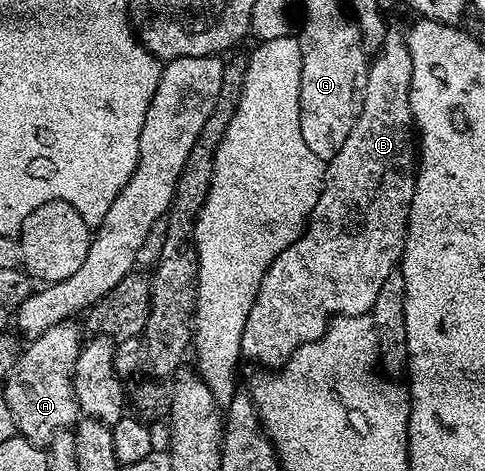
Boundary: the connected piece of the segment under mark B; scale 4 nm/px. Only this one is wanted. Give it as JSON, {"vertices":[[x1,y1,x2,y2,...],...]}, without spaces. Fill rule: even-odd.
{"vertices":[[388,30,383,44,370,60,367,69,367,80,363,90,363,104,361,113,357,117,357,125,349,129,349,137,345,137,345,145,337,149,333,158,326,160,323,173,323,188,321,197,317,197,317,205,313,205,311,216,307,219,307,226,303,228,303,234,293,245,289,245,273,260,261,283,261,289,253,303,253,309,249,311,249,317,243,330,242,345,243,355,251,358,253,362,260,363,263,369,278,369,286,363,287,358,301,345,312,343,321,338,327,331,328,324,337,315,365,315,373,309,373,301,377,301,377,292,385,277,393,273,400,266,407,240,407,218,415,192,415,176,417,174,417,143,413,138,413,120,411,118,411,106,409,105,409,85,411,84,411,58,407,48,407,36,402,30]]}

